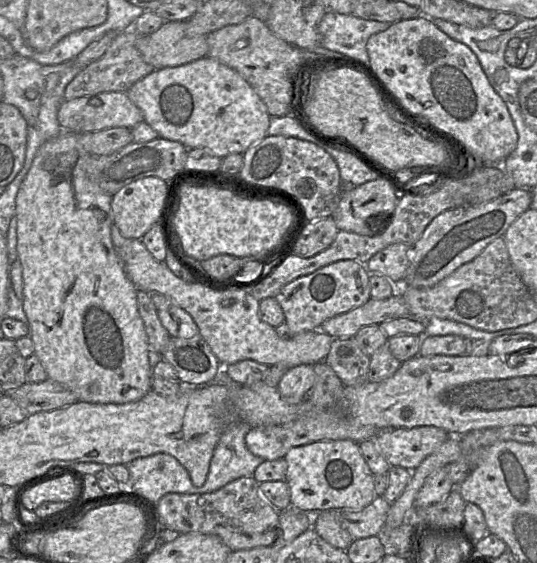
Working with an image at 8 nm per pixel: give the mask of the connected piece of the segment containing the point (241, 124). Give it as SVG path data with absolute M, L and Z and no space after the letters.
M205 56L192 62L155 69L127 91L129 98L144 114L147 122L162 138L178 141L188 149L203 148L224 158L232 153L244 153L267 136L270 115L254 88L236 70Z

